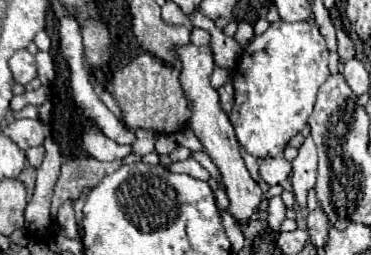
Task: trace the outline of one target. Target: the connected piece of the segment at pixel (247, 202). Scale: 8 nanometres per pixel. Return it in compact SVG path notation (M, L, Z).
M194 28L192 36L190 36L190 46L186 48L178 48L178 58L182 60L182 88L190 100L192 106L192 118L190 118L190 128L194 130L194 134L200 138L200 142L204 144L208 156L212 158L212 162L218 166L224 186L226 186L226 194L230 200L230 208L228 212L238 220L238 222L248 222L248 218L258 210L258 204L262 202L262 190L260 186L252 180L250 172L244 166L244 160L238 152L240 144L236 140L234 128L228 120L228 114L220 108L218 102L218 92L210 86L210 74L214 70L214 58L212 58L212 50L210 50L210 34L206 30Z

